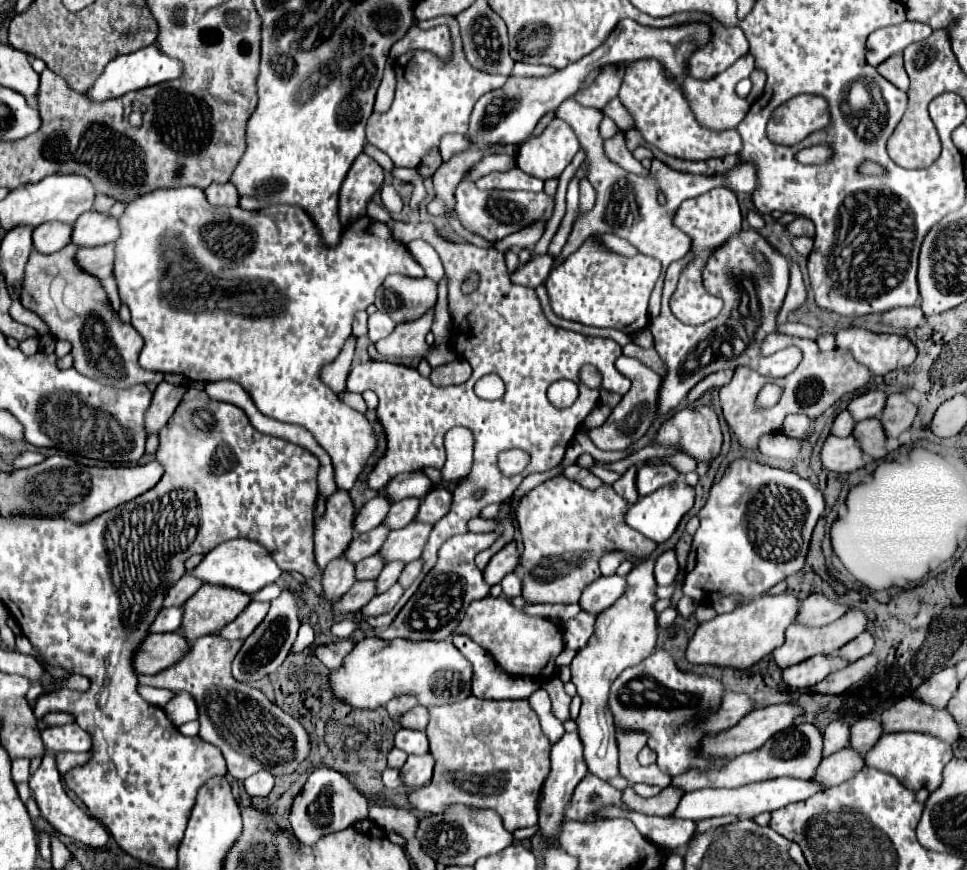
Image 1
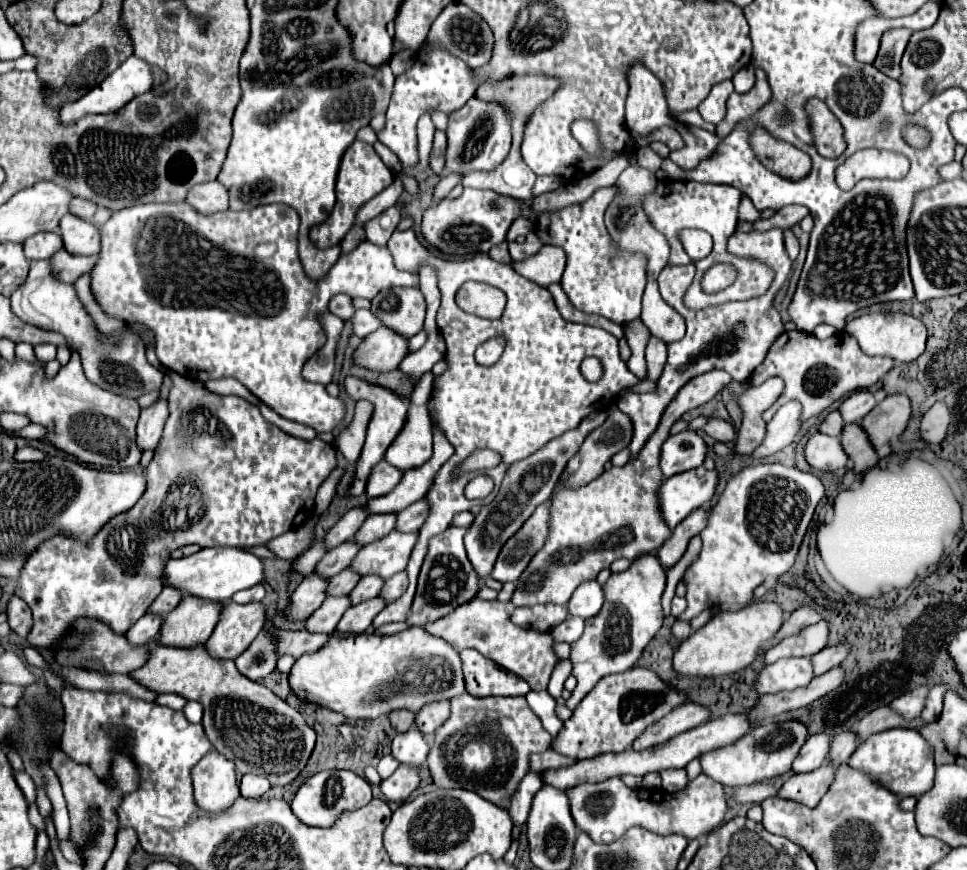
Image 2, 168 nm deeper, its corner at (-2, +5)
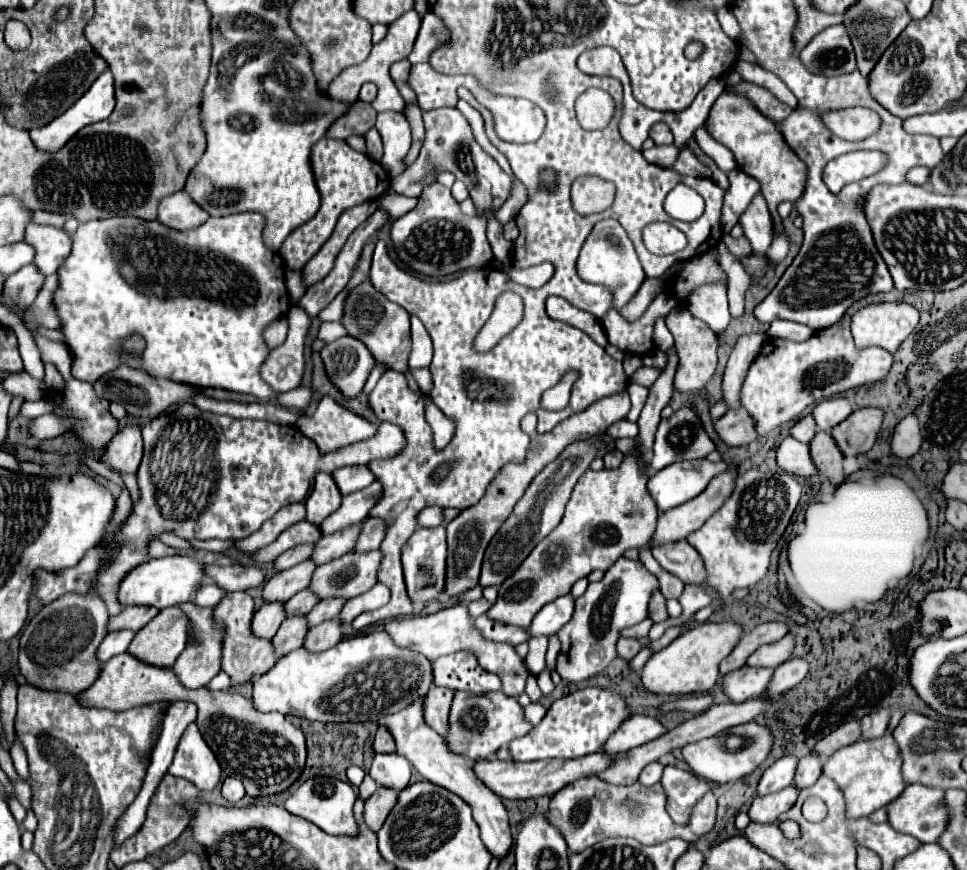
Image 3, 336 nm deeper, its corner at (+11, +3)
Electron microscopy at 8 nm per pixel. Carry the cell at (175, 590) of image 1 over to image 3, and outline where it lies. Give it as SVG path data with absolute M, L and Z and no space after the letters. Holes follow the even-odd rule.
M129 606L129 608L123 608L121 614L109 616L107 630L109 632L117 632L117 630L139 632L155 616L157 616L157 608L151 608L151 606Z

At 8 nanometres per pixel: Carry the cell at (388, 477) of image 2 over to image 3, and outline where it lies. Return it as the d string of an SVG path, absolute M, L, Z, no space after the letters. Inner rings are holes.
M343 466L331 472L341 494L349 494L353 490L361 490L369 486L375 478L367 466Z

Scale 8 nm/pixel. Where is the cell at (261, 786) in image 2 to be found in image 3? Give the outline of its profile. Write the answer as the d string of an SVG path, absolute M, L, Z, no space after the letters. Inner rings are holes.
M227 776L225 780L223 780L223 784L221 784L221 796L227 800L227 802L239 802L243 796L245 796L245 788L243 788L243 784L237 780L237 778L233 778L233 776Z

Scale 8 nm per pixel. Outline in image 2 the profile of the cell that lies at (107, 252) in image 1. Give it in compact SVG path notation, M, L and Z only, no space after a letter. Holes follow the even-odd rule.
M64 248L50 258L50 262L54 264L54 272L58 272L58 278L66 282L76 282L82 274L92 272L92 268L96 266L96 260L98 260L98 254L78 256L78 254L66 252Z

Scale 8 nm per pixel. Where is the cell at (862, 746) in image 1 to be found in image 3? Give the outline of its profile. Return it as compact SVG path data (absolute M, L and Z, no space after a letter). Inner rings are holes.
M807 754L805 758L801 758L797 764L797 770L795 770L793 786L797 790L813 786L817 782L817 778L821 776L821 766L823 766L823 758L819 758L817 754Z

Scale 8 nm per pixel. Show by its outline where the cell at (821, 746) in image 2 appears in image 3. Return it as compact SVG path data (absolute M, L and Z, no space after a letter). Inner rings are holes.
M783 756L779 758L773 766L769 766L757 786L757 796L767 796L773 792L779 792L787 786L791 786L793 782L793 774L797 768L797 758L793 756Z

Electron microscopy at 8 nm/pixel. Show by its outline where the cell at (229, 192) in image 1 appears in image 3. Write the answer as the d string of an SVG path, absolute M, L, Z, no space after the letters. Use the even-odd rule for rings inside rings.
M185 192L171 194L169 198L161 200L159 204L159 216L157 220L173 230L191 230L201 226L209 214L205 214L195 202L189 202L189 196Z

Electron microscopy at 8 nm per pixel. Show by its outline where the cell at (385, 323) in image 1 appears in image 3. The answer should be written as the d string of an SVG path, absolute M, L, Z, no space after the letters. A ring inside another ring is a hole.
M323 322L319 326L319 340L323 340L323 342L333 342L341 336L345 336L341 322Z

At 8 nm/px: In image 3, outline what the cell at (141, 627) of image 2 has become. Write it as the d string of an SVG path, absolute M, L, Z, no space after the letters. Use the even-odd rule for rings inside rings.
M123 630L123 632L113 632L113 634L107 634L103 638L103 642L99 644L97 648L97 660L99 662L107 662L109 658L117 656L117 654L123 654L127 652L127 646L129 642L133 640L133 632L131 630Z

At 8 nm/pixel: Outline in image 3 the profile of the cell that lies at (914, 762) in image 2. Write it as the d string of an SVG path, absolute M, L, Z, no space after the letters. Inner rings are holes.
M883 736L873 742L859 740L851 746L837 750L833 756L825 760L823 776L831 778L841 788L845 796L847 820L869 816L877 808L883 808L889 802L893 802L893 798L897 798L905 788L905 782L901 778L901 758L899 758L897 742L893 740L893 736Z

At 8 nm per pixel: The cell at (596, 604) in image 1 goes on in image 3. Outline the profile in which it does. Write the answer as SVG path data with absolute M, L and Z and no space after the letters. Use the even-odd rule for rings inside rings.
M571 596L549 602L547 606L543 606L537 612L531 626L527 628L529 636L551 636L551 634L559 632L573 616L573 610L575 610L575 602Z

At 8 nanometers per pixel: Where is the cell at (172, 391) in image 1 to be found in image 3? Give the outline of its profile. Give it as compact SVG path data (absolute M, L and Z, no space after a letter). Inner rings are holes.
M129 424L125 426L107 446L101 462L117 474L135 474L143 454L143 438L141 426Z

